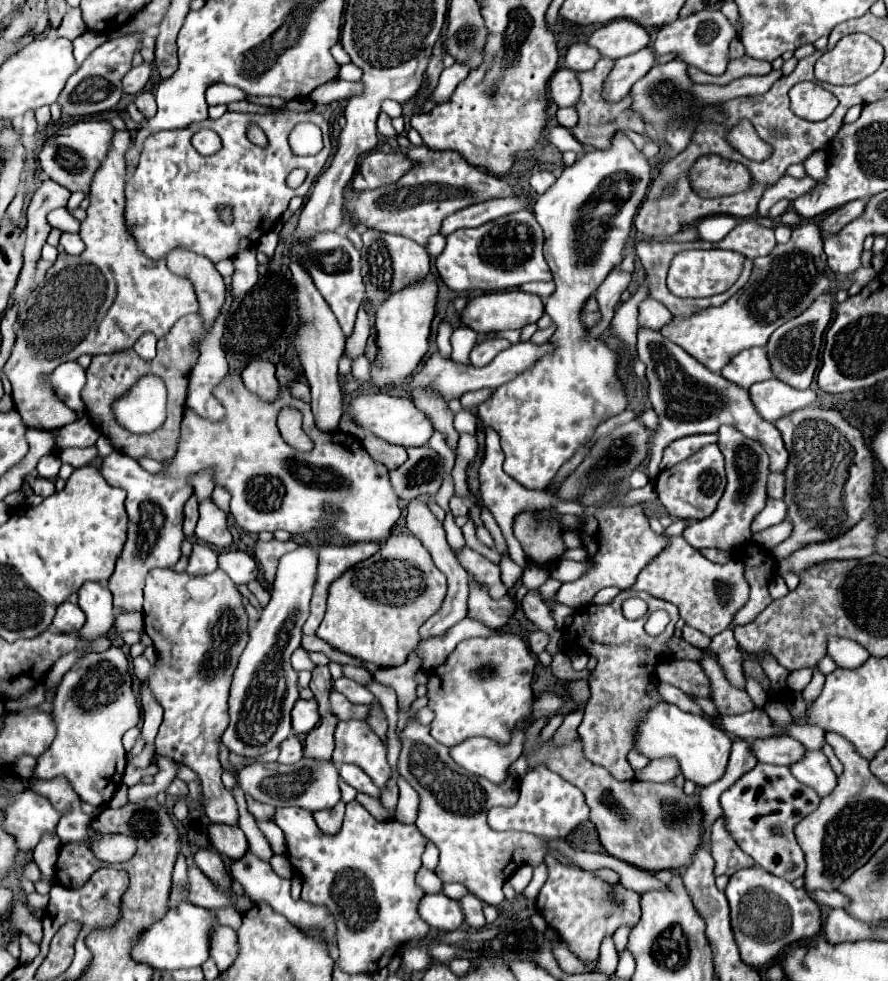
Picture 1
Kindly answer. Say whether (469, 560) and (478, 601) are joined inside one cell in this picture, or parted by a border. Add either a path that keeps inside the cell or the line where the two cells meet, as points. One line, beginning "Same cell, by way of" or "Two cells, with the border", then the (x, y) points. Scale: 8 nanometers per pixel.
Two cells, with the border (470, 578), (473, 578), (477, 583), (484, 585), (487, 588), (489, 595), (493, 599), (499, 600), (502, 599), (506, 594), (508, 594)

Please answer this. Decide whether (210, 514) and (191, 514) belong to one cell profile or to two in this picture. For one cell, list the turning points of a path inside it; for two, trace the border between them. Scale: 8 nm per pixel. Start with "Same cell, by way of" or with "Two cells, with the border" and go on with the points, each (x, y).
Two cells, with the border (194, 539), (195, 529), (200, 517), (200, 513), (198, 510), (199, 502)

